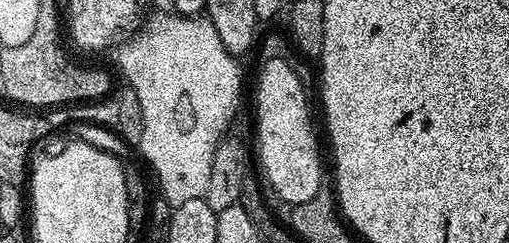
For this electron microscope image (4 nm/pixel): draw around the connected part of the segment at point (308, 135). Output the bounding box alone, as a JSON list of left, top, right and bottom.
[254,57,323,204]

